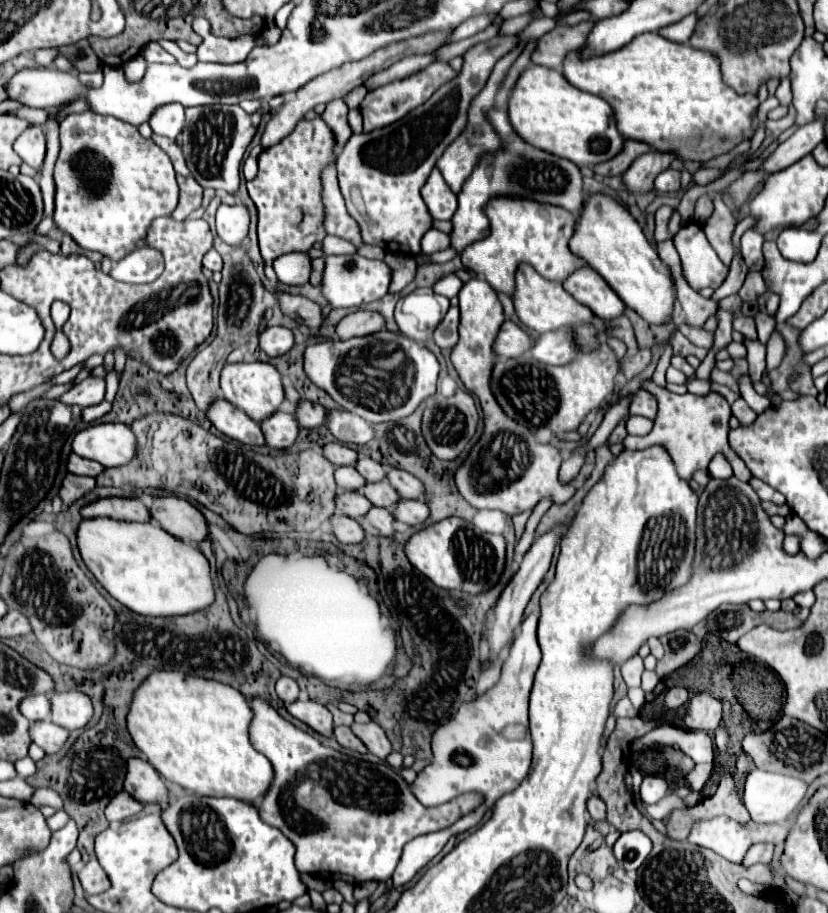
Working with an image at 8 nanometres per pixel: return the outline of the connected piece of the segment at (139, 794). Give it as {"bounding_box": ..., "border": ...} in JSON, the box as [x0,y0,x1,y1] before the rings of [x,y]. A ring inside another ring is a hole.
{"bounding_box":[124,758,170,810],"border":[[[132,758],[128,762],[128,774],[124,780],[124,790],[142,804],[158,804],[162,810],[168,806],[170,796],[166,782],[160,774],[142,758]]]}

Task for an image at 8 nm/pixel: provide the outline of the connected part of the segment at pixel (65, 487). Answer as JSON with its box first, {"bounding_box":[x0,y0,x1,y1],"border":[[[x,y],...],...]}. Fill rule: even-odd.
{"bounding_box":[60,474,96,508],"border":[[[68,474],[62,482],[60,488],[60,498],[64,502],[64,508],[70,508],[78,498],[86,496],[88,492],[92,492],[96,488],[96,480],[90,476],[76,476],[76,474]]]}

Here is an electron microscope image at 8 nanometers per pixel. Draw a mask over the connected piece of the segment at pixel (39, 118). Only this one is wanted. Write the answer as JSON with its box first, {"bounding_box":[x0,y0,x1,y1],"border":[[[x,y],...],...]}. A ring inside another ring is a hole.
{"bounding_box":[10,108,50,124],"border":[[[22,108],[18,112],[10,112],[10,114],[16,114],[16,116],[22,116],[34,124],[44,124],[46,118],[50,116],[50,110],[40,110],[40,108]]]}

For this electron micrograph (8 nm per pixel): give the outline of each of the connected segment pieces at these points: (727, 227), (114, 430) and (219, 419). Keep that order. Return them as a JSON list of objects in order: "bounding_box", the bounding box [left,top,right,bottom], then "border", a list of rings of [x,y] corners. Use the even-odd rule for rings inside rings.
[{"bounding_box":[704,192,736,266],"border":[[[724,192],[716,193],[714,198],[714,214],[704,222],[704,234],[712,248],[718,252],[720,260],[730,266],[732,256],[734,256],[734,246],[732,246],[732,232],[736,226],[734,214],[723,202]]]},{"bounding_box":[72,424,138,468],"border":[[[94,424],[74,436],[72,450],[106,468],[116,468],[132,462],[138,442],[126,424]]]},{"bounding_box":[208,398,266,446],"border":[[[222,398],[210,406],[208,418],[218,432],[222,432],[232,440],[238,440],[250,446],[266,446],[260,424],[252,422],[252,418],[248,418],[242,410],[236,410],[236,406],[228,404]]]}]

